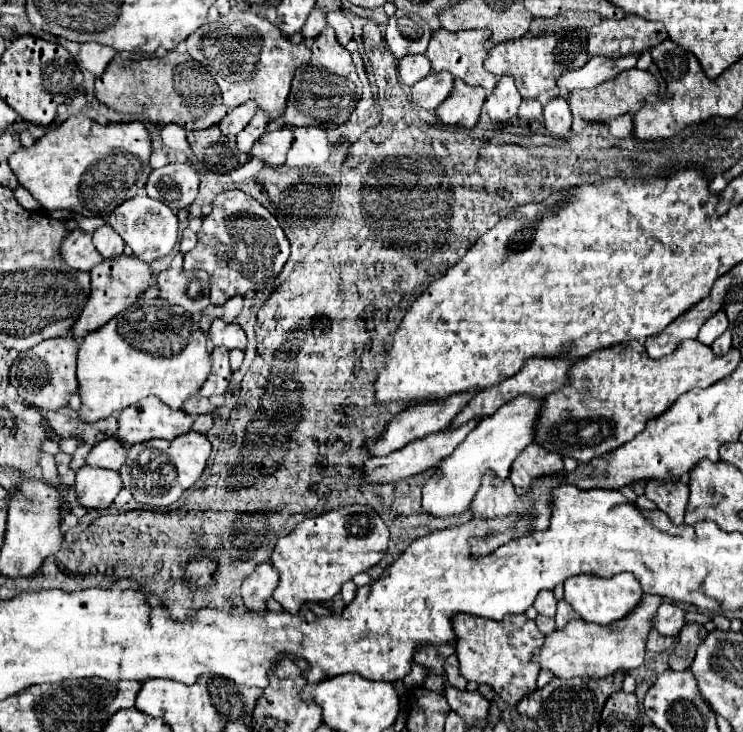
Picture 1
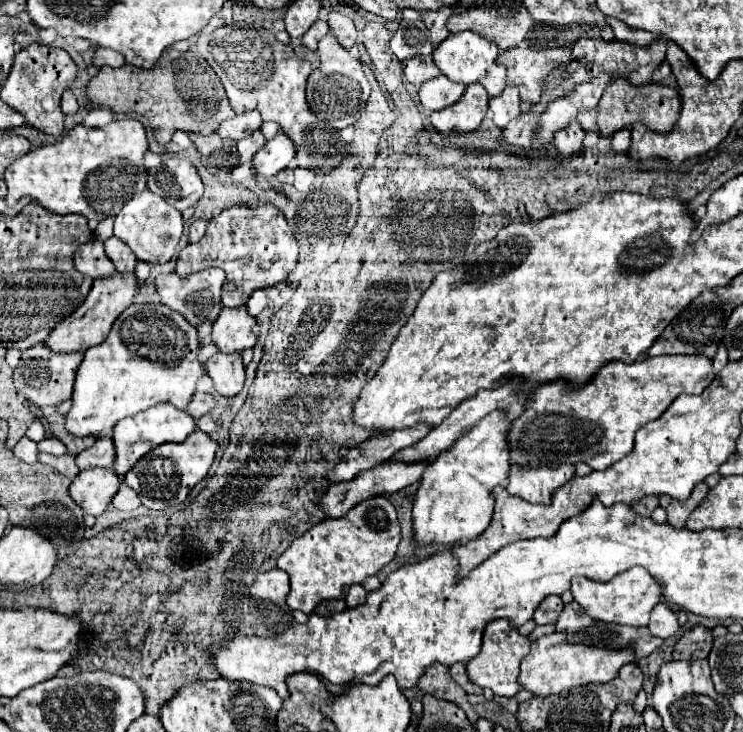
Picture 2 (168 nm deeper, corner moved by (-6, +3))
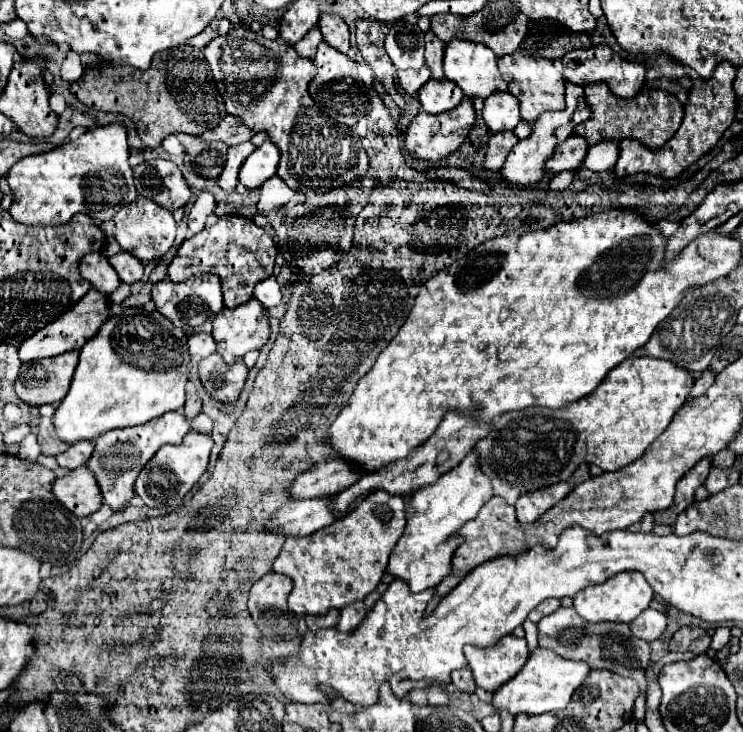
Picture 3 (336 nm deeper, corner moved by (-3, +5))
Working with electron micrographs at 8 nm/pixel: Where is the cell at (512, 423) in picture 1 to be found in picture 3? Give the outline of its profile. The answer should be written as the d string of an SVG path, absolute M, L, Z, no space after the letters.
M472 451L456 467L446 471L434 485L422 487L410 495L406 505L406 529L390 553L386 571L398 579L404 579L412 593L436 587L446 575L450 575L454 549L464 543L464 537L456 533L468 519L478 515L480 507L490 497L492 481L480 469L478 453Z

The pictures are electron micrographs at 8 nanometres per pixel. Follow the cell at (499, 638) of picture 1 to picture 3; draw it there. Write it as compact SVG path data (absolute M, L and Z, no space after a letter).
M507 635L496 645L484 648L466 645L464 655L476 685L494 693L524 667L530 653L525 638Z

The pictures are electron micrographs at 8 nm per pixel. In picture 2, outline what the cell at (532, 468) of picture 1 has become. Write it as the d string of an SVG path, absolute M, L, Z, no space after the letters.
M513 465L509 471L509 483L505 489L511 495L517 495L529 503L549 505L553 491L557 491L573 477L575 477L573 465L535 467L527 471L521 471L519 465Z

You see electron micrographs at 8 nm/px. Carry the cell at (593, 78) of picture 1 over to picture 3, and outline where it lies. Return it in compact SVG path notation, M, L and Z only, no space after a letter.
M566 85L566 109L558 111L558 113L542 113L532 127L532 135L522 139L518 145L514 145L514 149L508 153L506 163L500 171L500 177L508 183L514 185L534 185L544 177L544 163L550 159L550 155L554 153L556 145L570 137L570 133L574 133L574 127L578 123L584 123L590 117L590 109L588 103L584 99L584 89L578 85Z

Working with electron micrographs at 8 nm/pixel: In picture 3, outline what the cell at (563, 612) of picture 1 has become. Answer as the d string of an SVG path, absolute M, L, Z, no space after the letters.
M558 607L538 623L538 645L548 647L560 657L586 661L592 669L608 669L622 677L636 679L644 691L644 671L650 663L650 645L632 635L626 623L590 623L582 619L574 607Z

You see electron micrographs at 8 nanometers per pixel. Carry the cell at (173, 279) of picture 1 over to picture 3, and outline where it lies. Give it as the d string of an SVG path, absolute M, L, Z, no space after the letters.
M200 273L182 283L174 283L170 279L158 281L152 285L152 299L156 303L156 309L166 315L174 325L182 327L188 335L198 331L210 331L214 317L224 309L220 277L214 273Z

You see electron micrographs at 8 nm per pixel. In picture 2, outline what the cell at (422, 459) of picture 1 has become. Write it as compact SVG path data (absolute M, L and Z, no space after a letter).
M385 461L381 465L377 465L373 471L363 471L361 475L357 475L355 479L351 479L349 483L333 483L325 495L319 499L319 509L325 513L327 519L341 519L345 517L357 503L369 499L369 497L375 497L375 495L389 495L389 493L395 493L395 491L401 491L405 489L407 485L411 483L419 483L421 481L421 475L425 471L425 467L429 465L431 461L421 461L421 463L399 463L399 461Z

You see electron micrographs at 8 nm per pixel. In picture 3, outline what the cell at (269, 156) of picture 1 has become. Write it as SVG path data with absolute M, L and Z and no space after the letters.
M266 139L260 147L256 147L250 153L250 157L240 167L240 175L238 175L240 183L246 189L260 187L260 183L264 183L266 179L270 179L276 173L278 161L280 161L278 147L274 145L274 141Z

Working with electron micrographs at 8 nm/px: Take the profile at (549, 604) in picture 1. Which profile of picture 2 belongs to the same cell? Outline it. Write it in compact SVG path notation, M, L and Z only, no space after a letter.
M549 595L549 597L543 599L543 601L539 603L539 607L535 609L533 621L535 621L537 625L555 623L561 611L563 611L563 601L561 601L561 597L557 597L557 595Z

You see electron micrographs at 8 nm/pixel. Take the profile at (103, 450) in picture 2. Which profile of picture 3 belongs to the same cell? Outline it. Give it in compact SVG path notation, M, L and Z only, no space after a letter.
M78 441L68 451L64 451L62 455L58 455L56 461L58 461L60 467L76 469L76 467L86 465L86 461L90 459L92 453L94 453L94 443L92 441Z

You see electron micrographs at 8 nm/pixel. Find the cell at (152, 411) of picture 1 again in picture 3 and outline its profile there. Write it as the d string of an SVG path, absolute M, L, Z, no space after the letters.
M170 411L148 423L126 427L126 429L112 429L110 433L104 433L102 437L98 437L96 449L86 467L96 475L98 485L102 489L104 503L108 503L114 511L118 511L130 499L134 481L140 469L150 461L150 457L166 443L180 443L188 431L190 431L190 425L184 413Z

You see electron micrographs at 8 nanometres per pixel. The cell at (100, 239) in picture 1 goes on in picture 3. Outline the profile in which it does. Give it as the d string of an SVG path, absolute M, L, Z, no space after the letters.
M120 251L120 253L110 257L110 263L124 283L136 283L142 279L144 267L142 267L142 261L138 261L134 255Z

